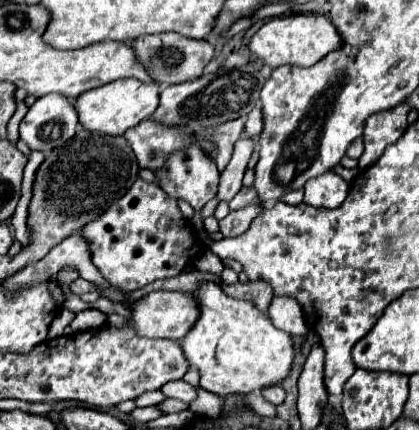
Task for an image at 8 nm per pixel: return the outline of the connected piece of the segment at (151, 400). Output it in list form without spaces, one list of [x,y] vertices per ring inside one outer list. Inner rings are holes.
[[[156,390],[156,392],[146,392],[146,394],[142,394],[142,398],[136,400],[136,406],[158,406],[158,404],[164,402],[164,400],[166,400],[166,396],[164,396],[160,390]]]

